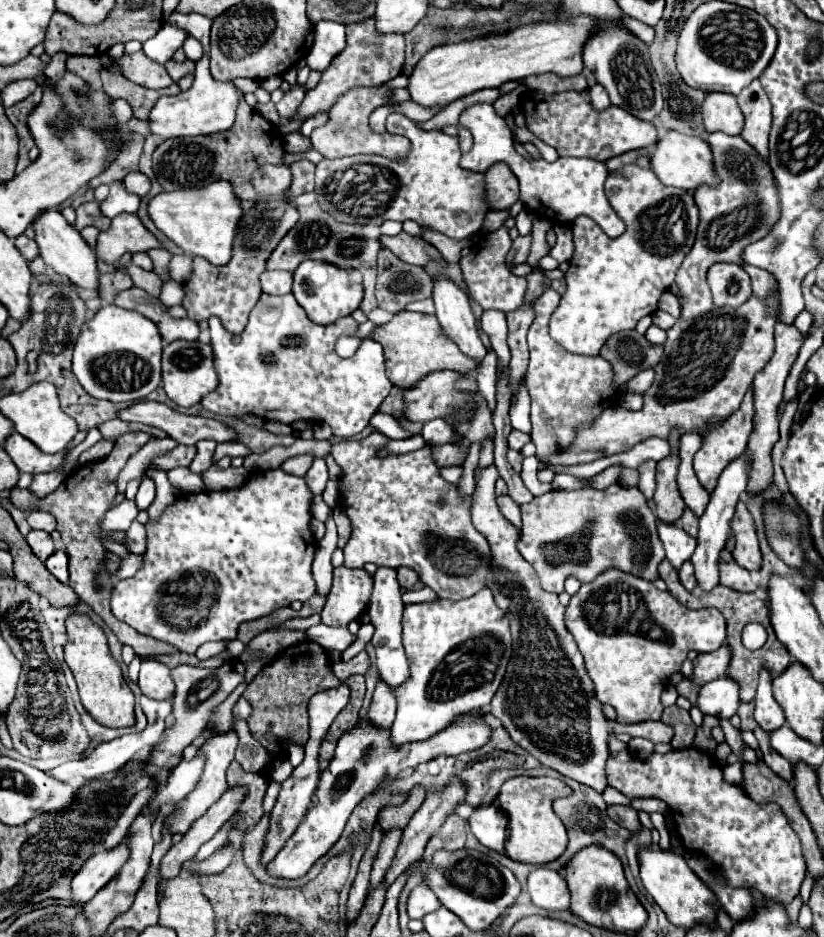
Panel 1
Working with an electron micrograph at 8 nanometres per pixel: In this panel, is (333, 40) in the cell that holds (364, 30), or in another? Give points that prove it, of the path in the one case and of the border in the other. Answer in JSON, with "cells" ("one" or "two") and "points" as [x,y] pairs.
{"cells":"two","points":[[322,72],[328,68],[332,59],[346,48],[345,26]]}

